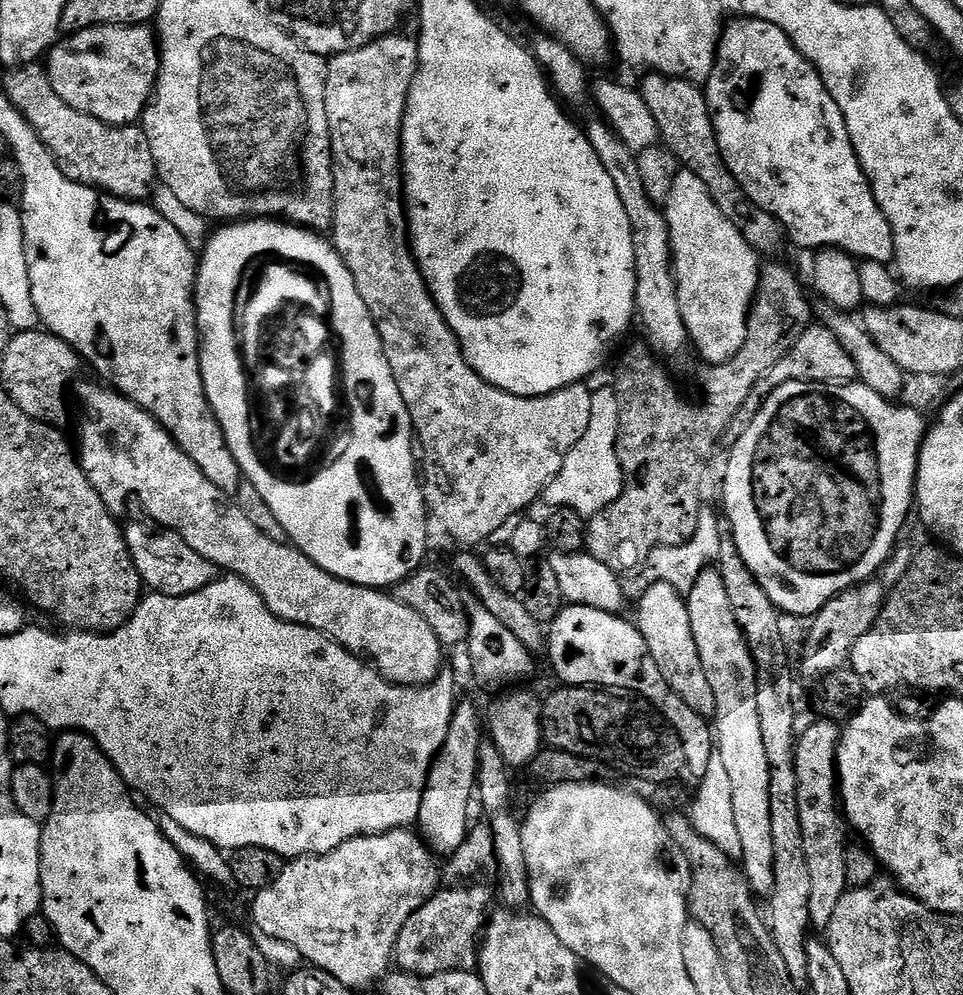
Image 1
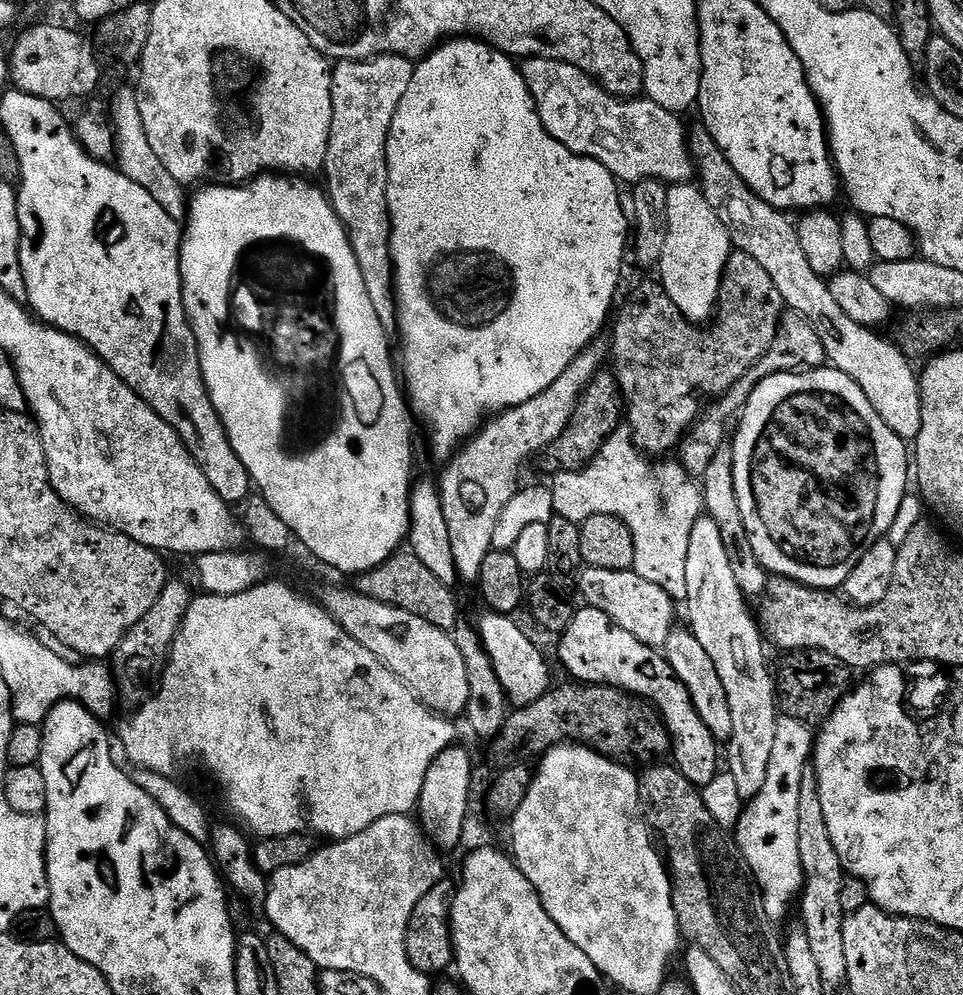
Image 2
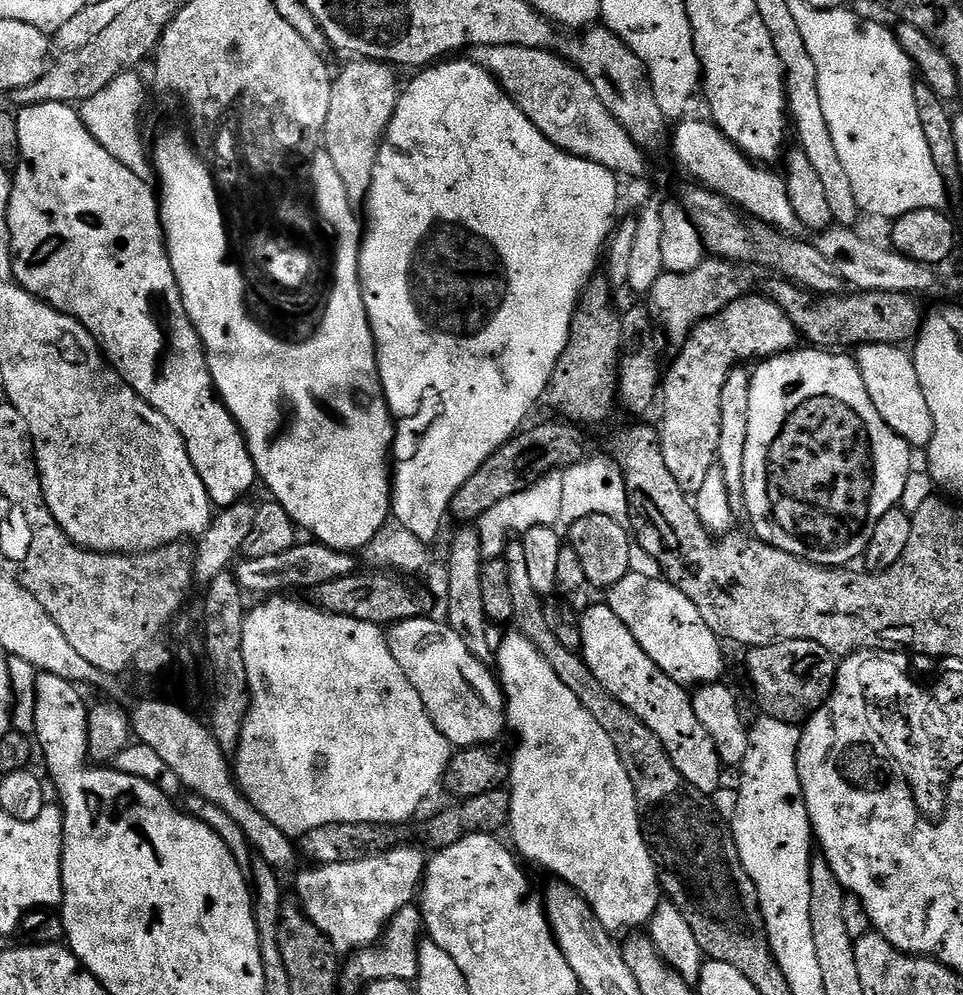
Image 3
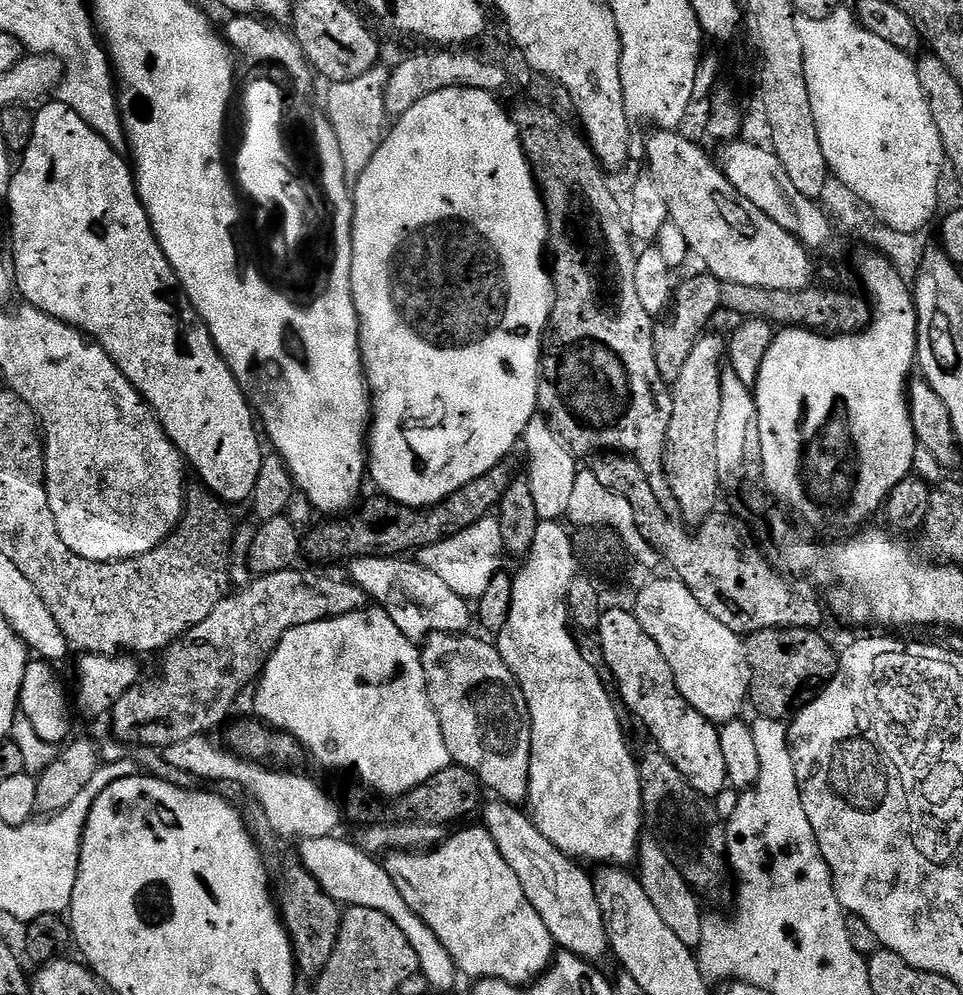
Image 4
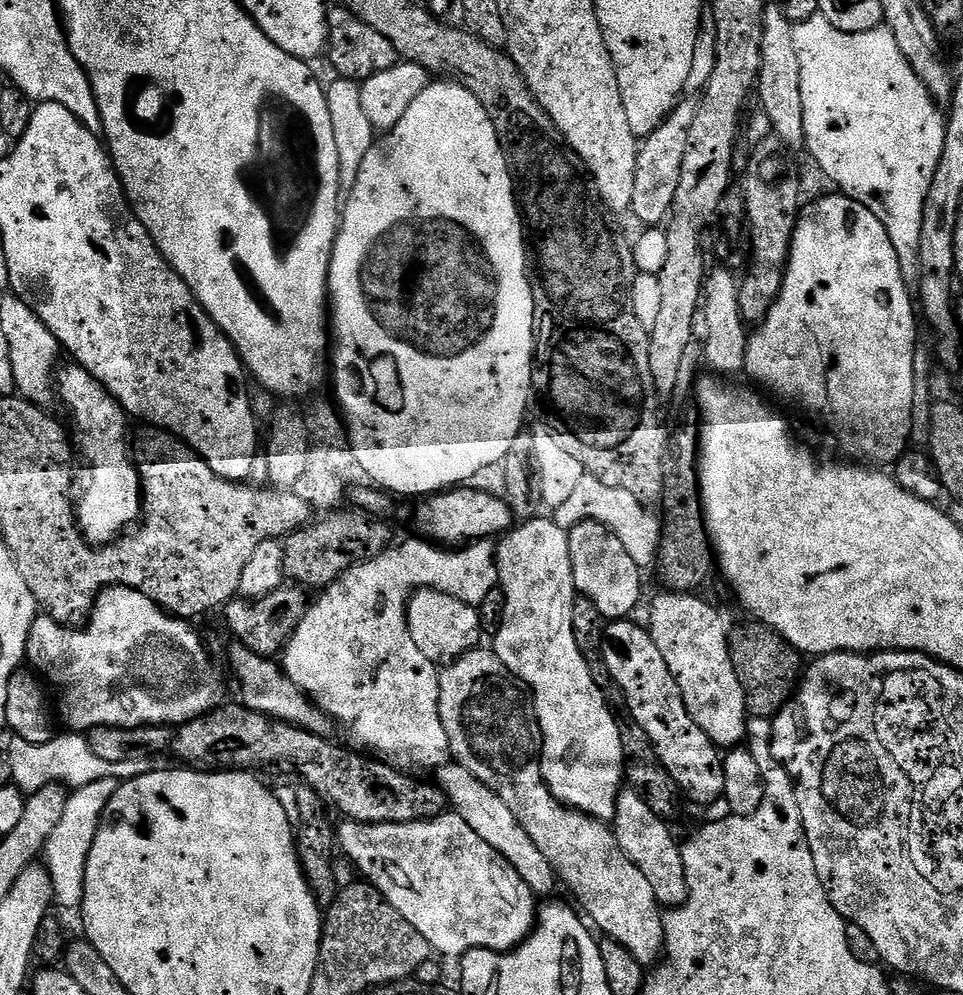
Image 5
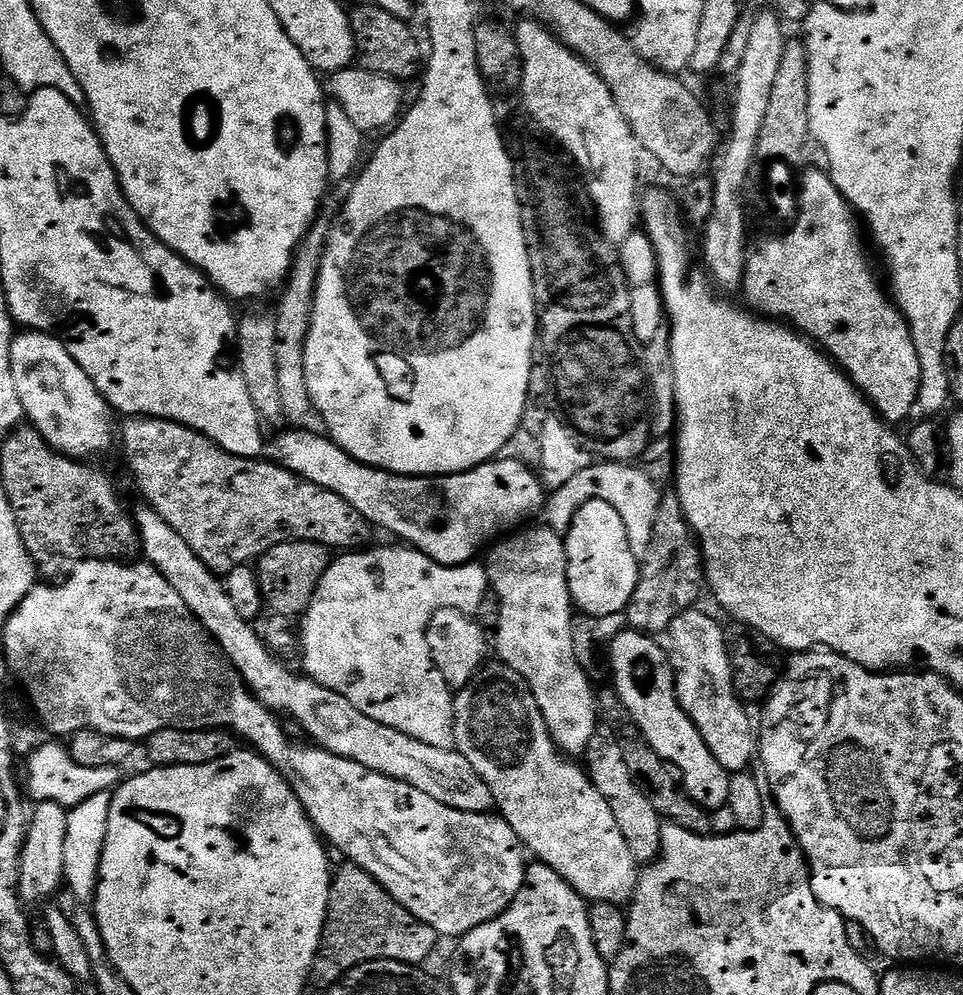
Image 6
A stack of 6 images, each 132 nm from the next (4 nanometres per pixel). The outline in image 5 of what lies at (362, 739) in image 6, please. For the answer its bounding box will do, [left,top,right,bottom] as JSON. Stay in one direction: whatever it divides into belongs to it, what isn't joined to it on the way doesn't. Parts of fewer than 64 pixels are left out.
[228,642,558,897]

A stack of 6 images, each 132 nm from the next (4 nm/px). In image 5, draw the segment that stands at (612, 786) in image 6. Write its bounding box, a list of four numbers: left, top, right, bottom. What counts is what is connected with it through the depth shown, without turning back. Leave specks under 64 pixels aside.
[610,787,687,909]

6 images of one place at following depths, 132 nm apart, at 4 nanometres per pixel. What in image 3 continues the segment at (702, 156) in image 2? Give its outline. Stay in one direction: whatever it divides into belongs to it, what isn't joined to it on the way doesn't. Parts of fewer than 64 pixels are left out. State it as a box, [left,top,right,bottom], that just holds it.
[854,344,934,450]

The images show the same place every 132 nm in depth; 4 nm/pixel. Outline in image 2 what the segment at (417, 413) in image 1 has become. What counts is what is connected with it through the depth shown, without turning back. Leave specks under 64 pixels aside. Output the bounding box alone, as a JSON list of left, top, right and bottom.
[322,56,611,581]

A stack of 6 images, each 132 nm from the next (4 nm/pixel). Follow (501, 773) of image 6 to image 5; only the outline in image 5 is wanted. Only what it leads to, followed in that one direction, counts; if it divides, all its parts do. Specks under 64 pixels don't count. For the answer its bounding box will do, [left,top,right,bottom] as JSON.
[440,648,664,965]

